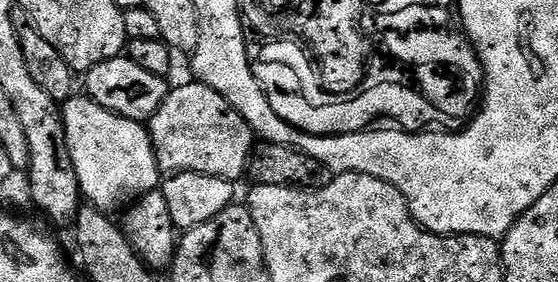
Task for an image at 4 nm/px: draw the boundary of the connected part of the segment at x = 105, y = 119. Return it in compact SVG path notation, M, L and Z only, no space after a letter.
M73 94L71 98L63 101L62 111L66 130L66 146L70 146L70 158L78 174L80 194L91 207L100 212L116 214L116 211L119 213L135 204L147 192L155 192L161 187L162 173L156 161L154 146L148 136L147 127L141 121L122 118L98 106L86 94Z

